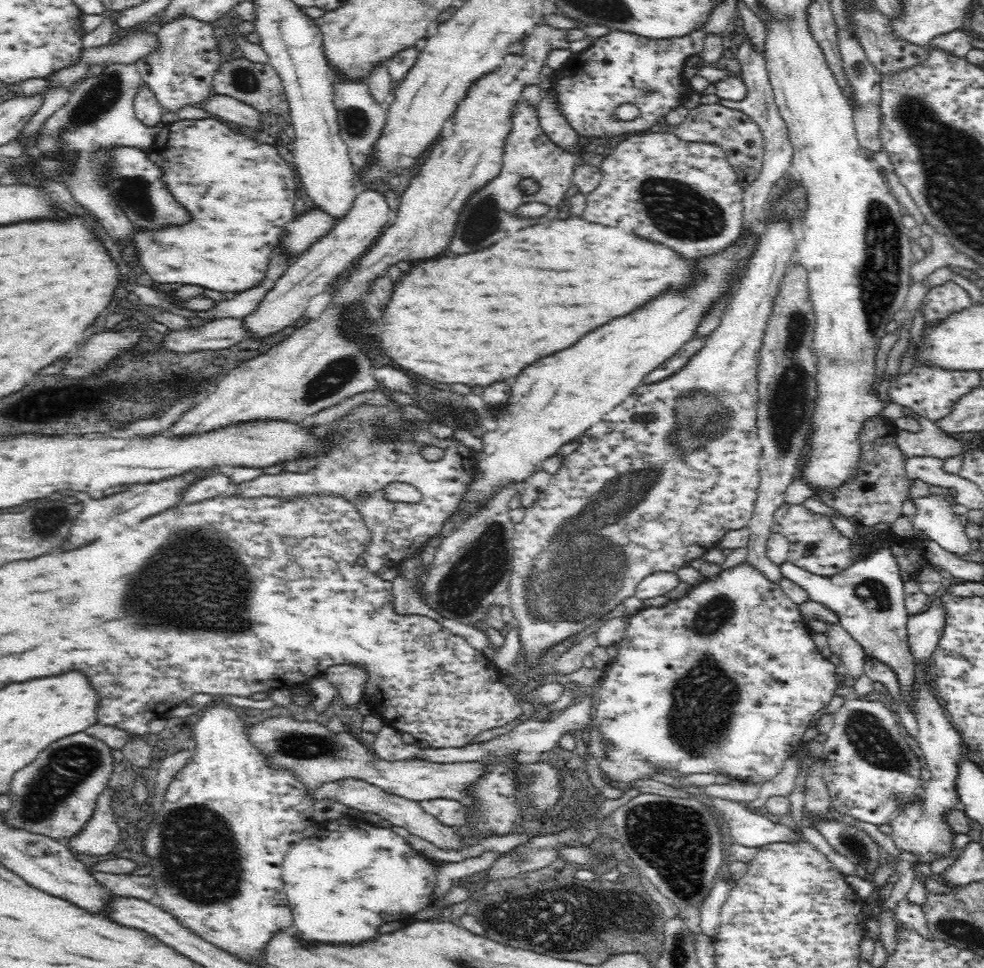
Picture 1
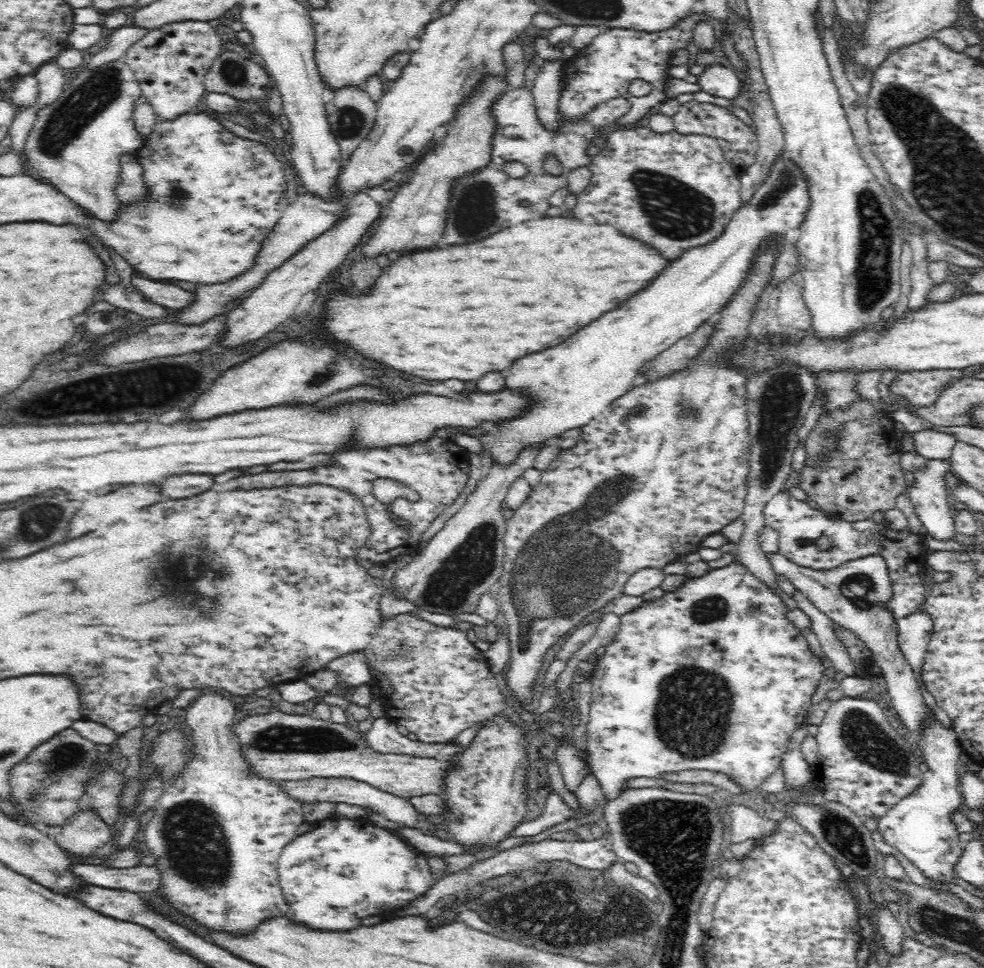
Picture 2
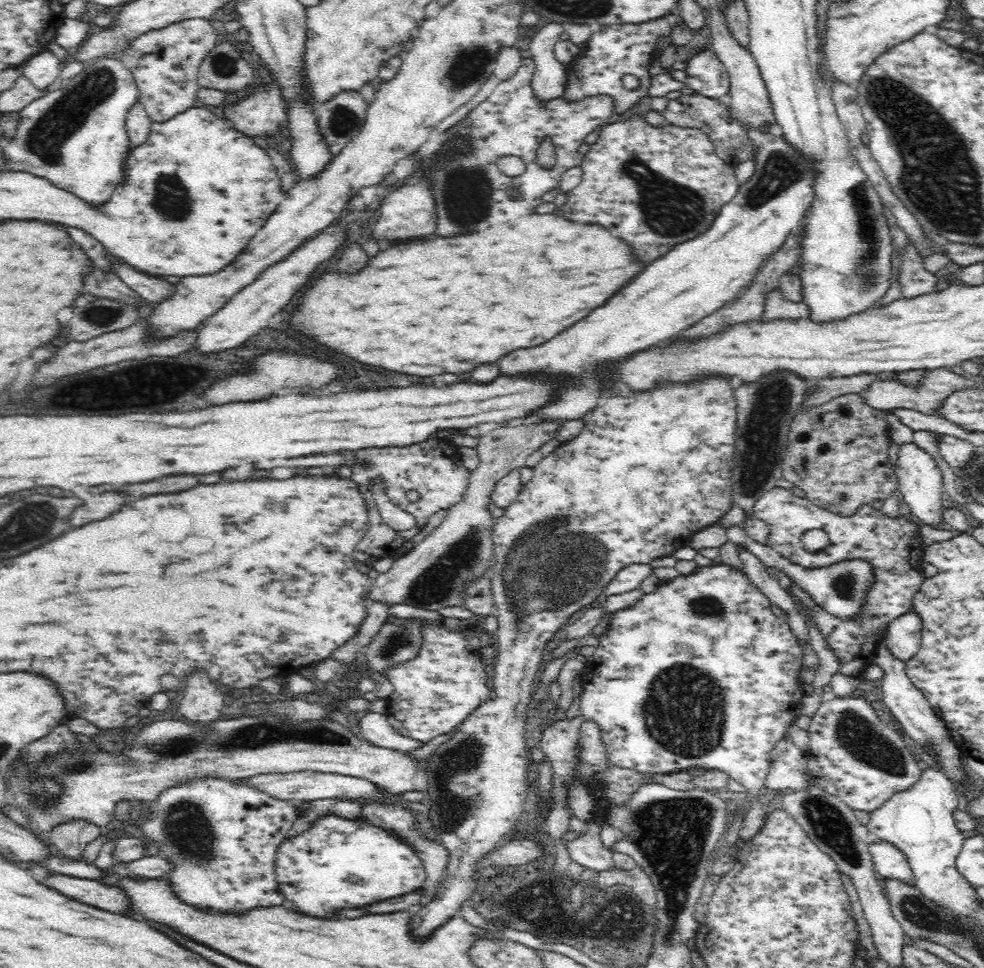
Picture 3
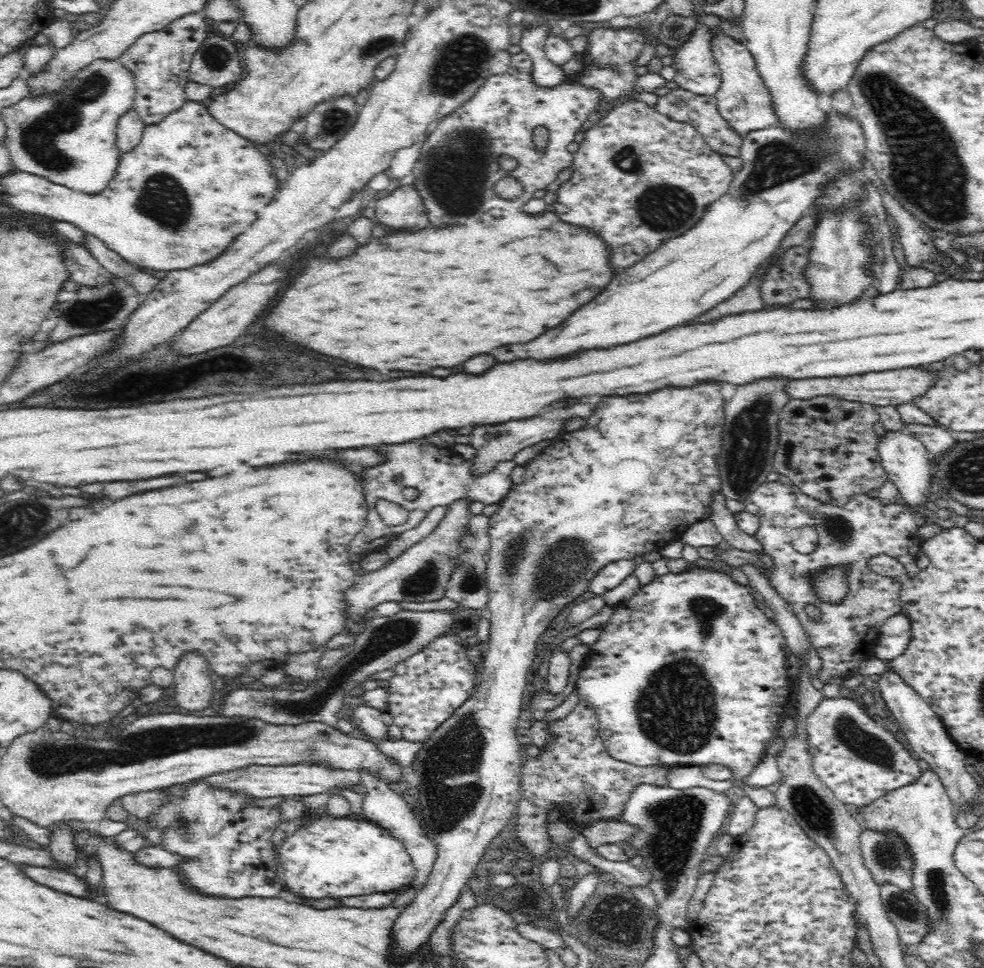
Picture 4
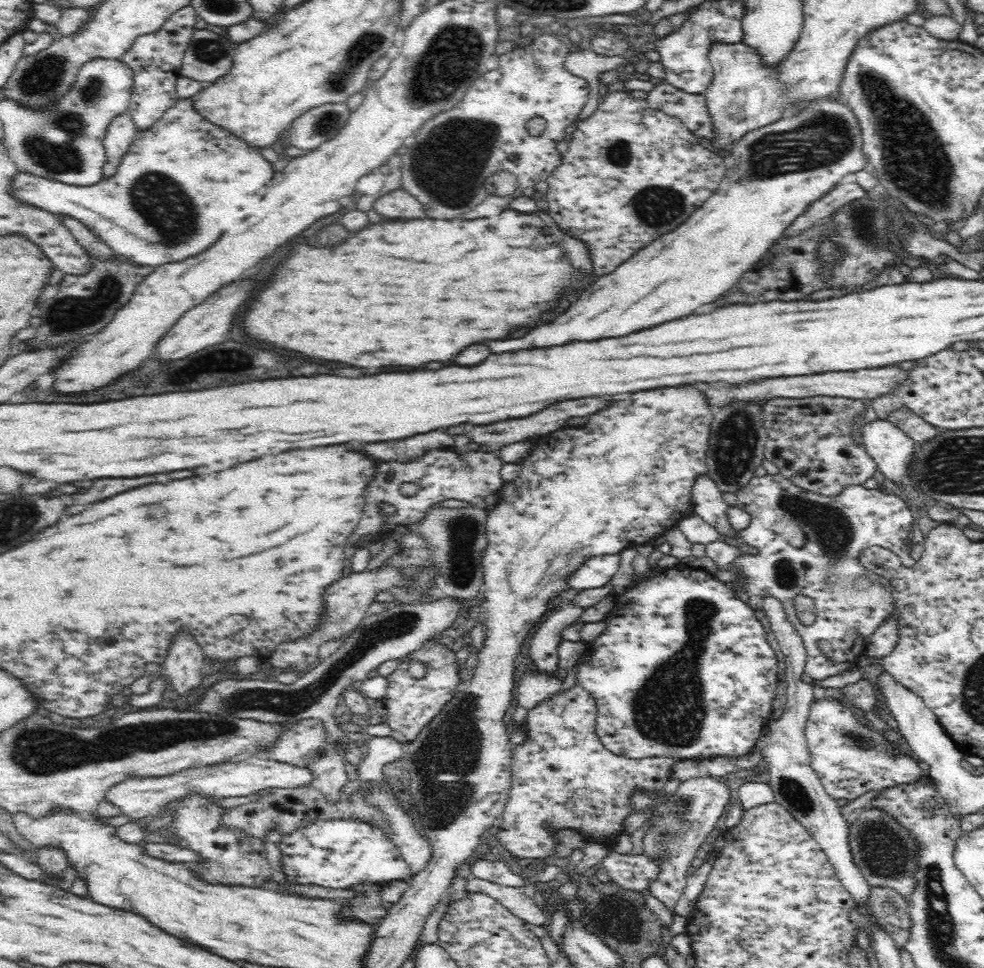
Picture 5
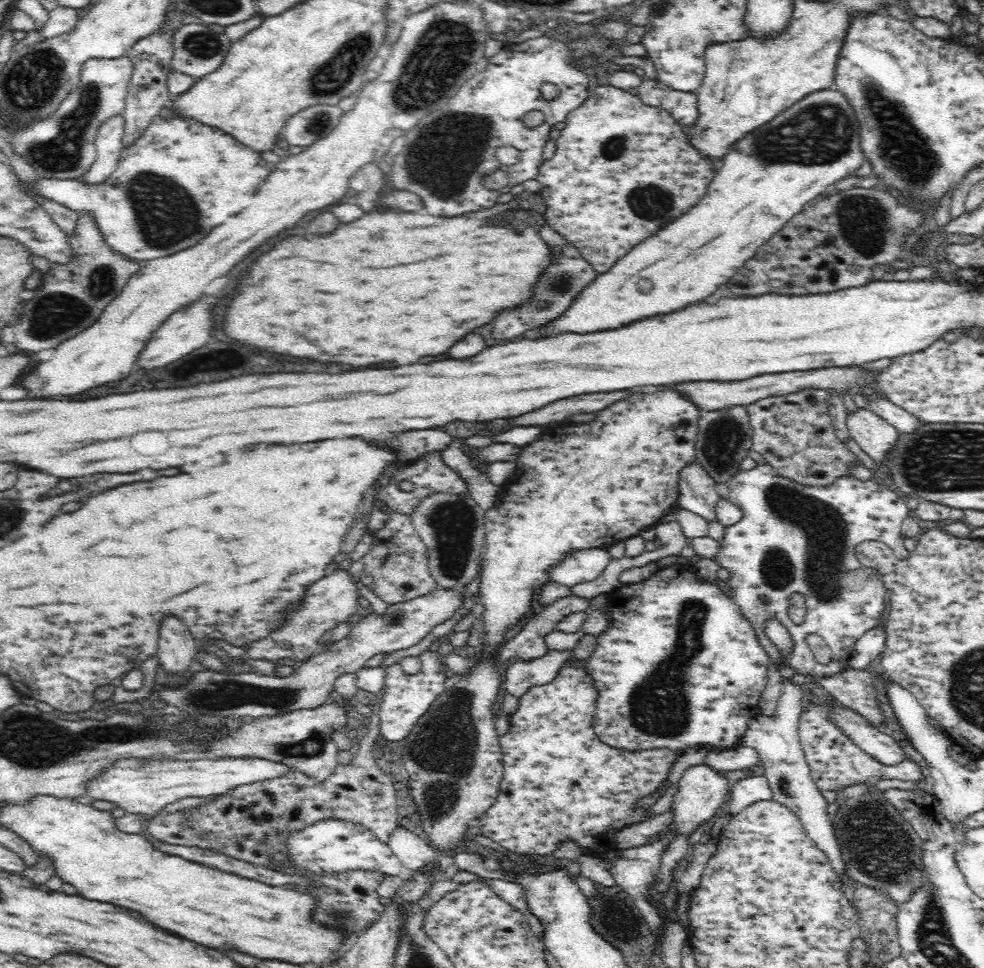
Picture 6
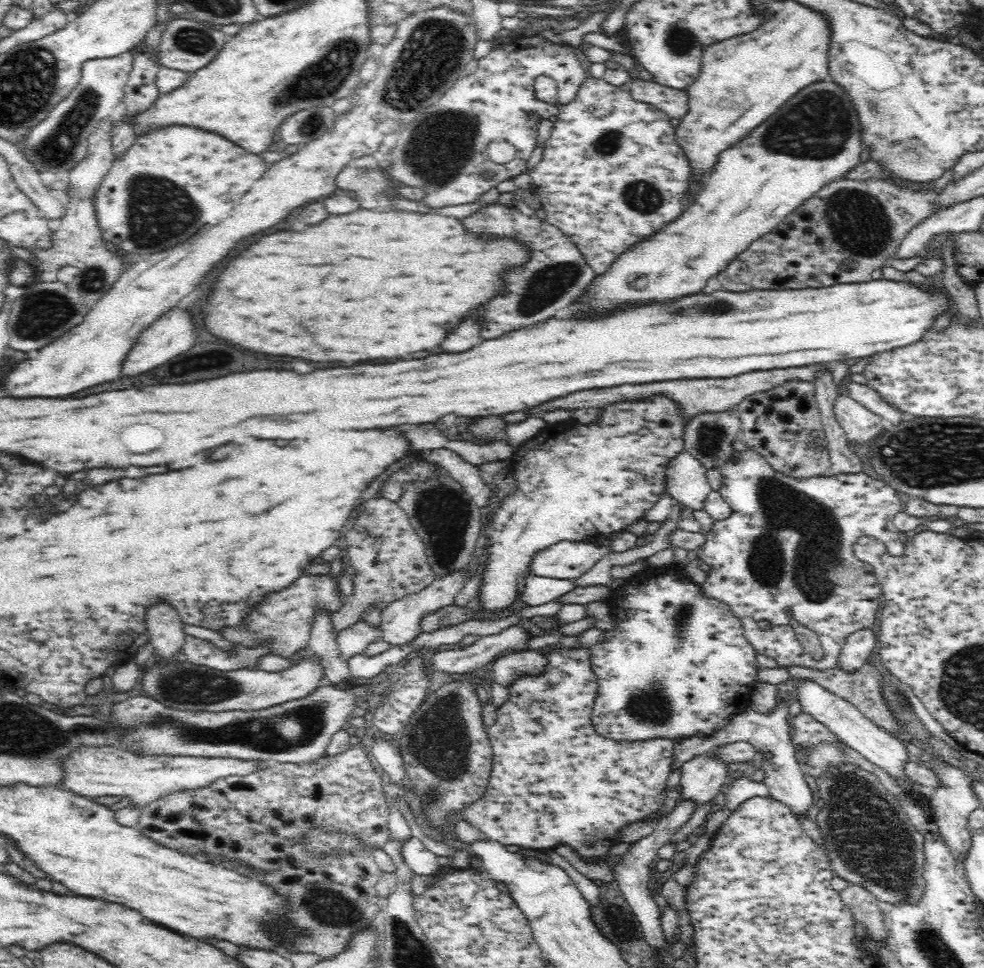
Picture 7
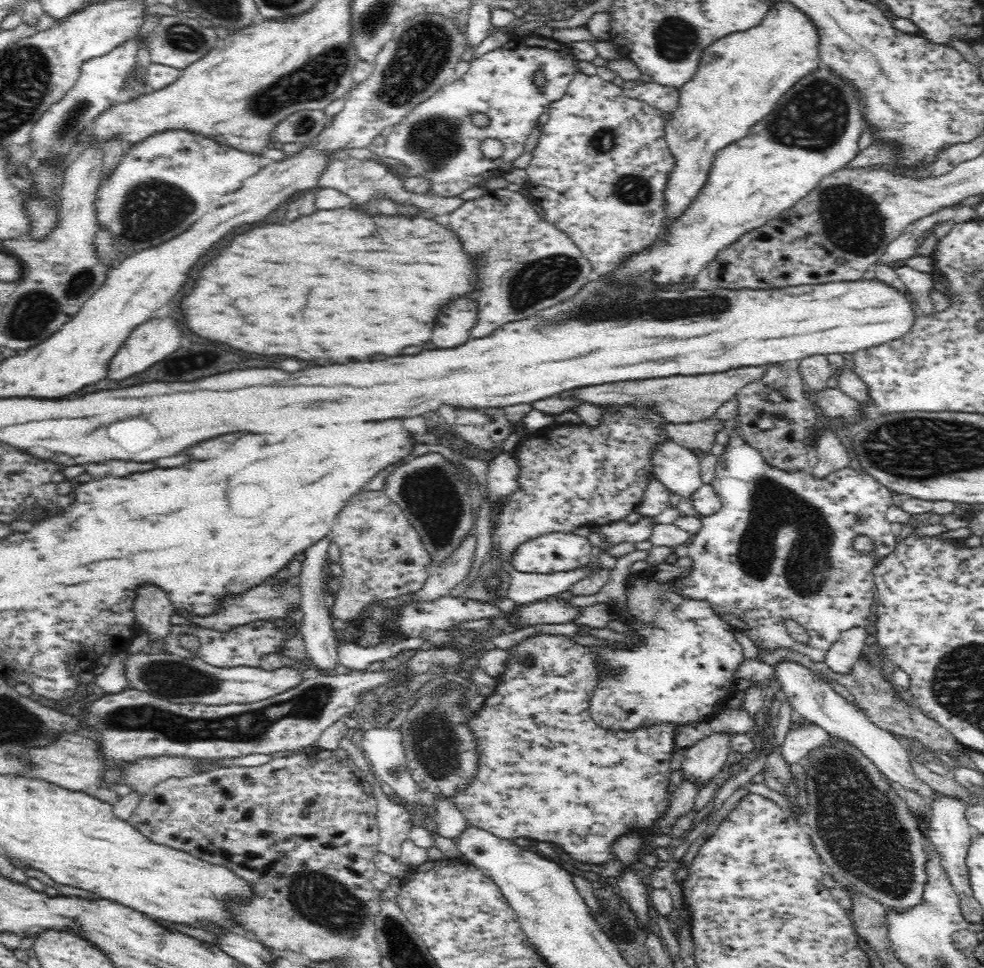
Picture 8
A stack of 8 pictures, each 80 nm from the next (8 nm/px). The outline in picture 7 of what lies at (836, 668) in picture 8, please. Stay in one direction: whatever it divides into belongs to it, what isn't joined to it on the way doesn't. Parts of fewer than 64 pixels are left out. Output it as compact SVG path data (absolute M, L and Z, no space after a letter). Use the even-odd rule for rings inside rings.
M856 629L842 643L835 658L835 666L844 672L862 669L866 660L876 653L876 633L870 629Z

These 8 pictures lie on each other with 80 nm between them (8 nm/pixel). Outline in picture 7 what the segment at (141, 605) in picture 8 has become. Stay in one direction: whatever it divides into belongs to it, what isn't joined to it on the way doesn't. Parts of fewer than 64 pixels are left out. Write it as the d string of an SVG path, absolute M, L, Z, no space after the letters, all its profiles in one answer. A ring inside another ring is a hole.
M154 602L154 604L150 604L150 606L144 610L143 624L147 632L148 642L150 642L156 650L156 657L164 659L177 658L177 654L181 652L183 638L186 634L182 623L180 616L176 614L176 610L174 610L168 602Z

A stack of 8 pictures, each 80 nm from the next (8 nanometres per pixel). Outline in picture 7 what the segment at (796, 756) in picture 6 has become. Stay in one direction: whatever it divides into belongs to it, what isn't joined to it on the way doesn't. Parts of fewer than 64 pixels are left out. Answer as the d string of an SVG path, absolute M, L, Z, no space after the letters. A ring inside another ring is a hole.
M778 703L771 712L762 714L752 711L751 708L740 707L729 719L717 729L709 733L698 733L676 739L674 743L674 760L672 761L672 771L681 771L682 763L685 763L691 756L698 753L710 753L720 746L732 744L734 741L746 741L756 748L758 752L770 753L770 758L762 763L762 770L765 773L763 782L770 791L771 798L778 800L792 810L801 820L803 829L817 843L821 845L821 834L818 833L814 821L803 818L803 815L814 806L814 795L810 790L809 778L802 778L800 769L802 765L798 763L796 753L794 753L794 743L790 737L790 723L788 723L789 703Z

